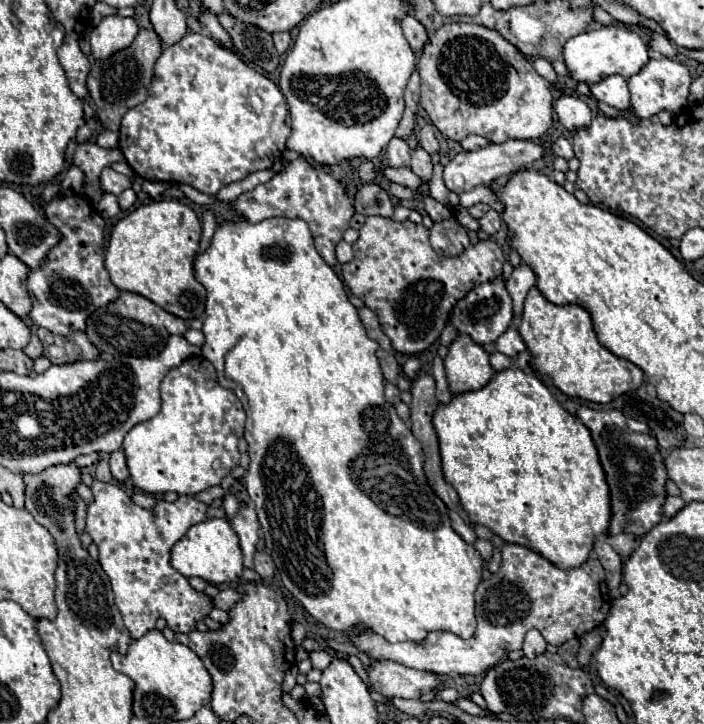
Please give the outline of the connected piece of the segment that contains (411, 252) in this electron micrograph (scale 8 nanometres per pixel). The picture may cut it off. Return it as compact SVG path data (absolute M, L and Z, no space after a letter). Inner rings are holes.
M368 216L358 234L358 240L352 244L354 258L342 266L344 282L378 316L382 332L400 354L424 352L440 338L452 306L476 284L502 274L504 254L492 240L468 246L460 256L444 258L442 264L430 246L424 224Z

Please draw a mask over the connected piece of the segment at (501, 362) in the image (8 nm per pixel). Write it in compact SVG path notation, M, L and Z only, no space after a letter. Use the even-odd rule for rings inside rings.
M494 352L494 354L490 356L490 364L492 364L492 368L494 368L496 372L500 372L500 370L504 370L504 368L510 368L510 366L512 366L512 360L510 360L506 354Z

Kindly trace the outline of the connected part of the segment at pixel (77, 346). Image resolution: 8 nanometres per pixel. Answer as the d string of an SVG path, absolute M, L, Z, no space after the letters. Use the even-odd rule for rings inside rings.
M38 328L36 334L44 344L44 356L50 358L52 364L64 364L74 360L96 360L100 356L98 348L88 340L86 332L74 332L72 336L58 336L48 332L46 328Z

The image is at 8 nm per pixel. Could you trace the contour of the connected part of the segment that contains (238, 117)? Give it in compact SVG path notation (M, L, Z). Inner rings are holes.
M188 32L158 58L146 102L130 108L122 118L118 146L132 170L144 180L180 182L216 196L222 186L238 182L252 172L272 168L274 160L286 150L286 140L290 136L286 118L286 98L272 80L244 64L232 50L220 48L210 36Z

